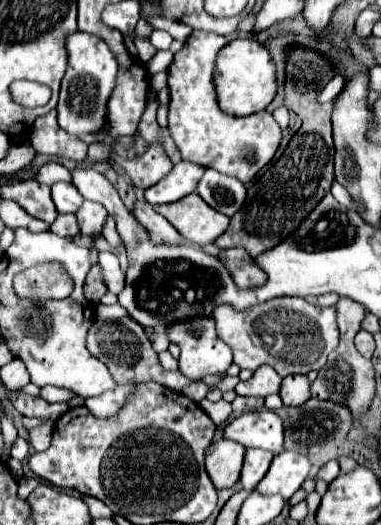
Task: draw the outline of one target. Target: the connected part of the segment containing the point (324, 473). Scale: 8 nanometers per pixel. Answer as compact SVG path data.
M331 460L331 462L327 462L321 470L319 470L319 474L317 474L317 478L323 478L325 482L331 482L331 480L335 480L339 476L339 462L337 460Z

